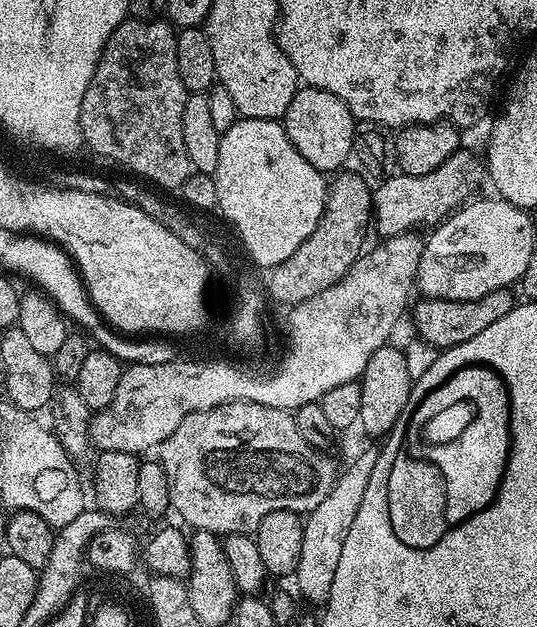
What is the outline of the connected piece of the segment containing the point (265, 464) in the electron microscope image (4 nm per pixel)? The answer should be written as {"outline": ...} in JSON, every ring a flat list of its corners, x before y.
{"outline":[[241,400,237,404,223,404,217,408,202,410,201,412,190,414,186,418,182,418,182,426,178,426,178,430,174,430,174,434,170,434,170,438,162,441,158,449,160,465,166,470,166,478,170,482,171,511,173,513,177,512,189,524,189,529,195,530,201,528,207,532,217,533,221,537,240,532,255,533,256,527,262,522,262,518,266,518,266,514,270,514,274,510,290,510,291,512,301,514,312,512,314,506,318,506,318,502,322,502,322,498,326,498,326,494,330,494,330,490,338,477,338,467,336,468,335,462,328,455,327,451,312,448,310,442,306,442,306,438,302,438,302,434,298,434,296,421,289,413,277,408,271,408,270,406,247,404]]}

